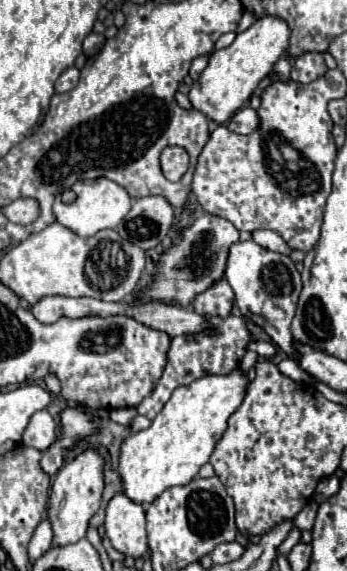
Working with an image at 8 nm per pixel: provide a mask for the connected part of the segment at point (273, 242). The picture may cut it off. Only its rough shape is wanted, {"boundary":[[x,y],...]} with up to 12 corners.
{"boundary":[[254,230],[252,238],[268,250],[290,252],[276,230]]}

